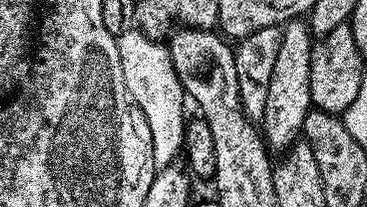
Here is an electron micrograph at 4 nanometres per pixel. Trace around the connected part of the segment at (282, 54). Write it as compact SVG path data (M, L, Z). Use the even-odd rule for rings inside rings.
M297 18L283 25L274 74L270 74L266 114L262 121L262 135L269 149L287 150L297 143L302 136L306 114L313 111L314 105L310 98L310 54L313 43L314 37L307 19Z

